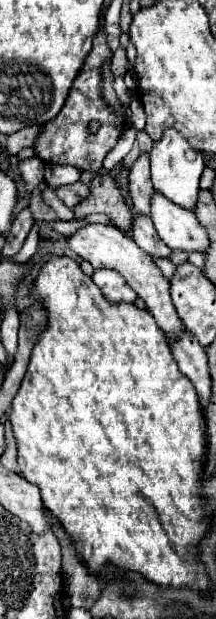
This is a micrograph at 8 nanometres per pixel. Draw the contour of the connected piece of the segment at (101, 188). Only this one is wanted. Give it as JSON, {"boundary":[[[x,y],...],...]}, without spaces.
{"boundary":[[[109,173],[93,177],[89,183],[89,197],[73,207],[75,217],[87,217],[91,213],[105,213],[113,219],[113,223],[129,231],[131,229],[131,211],[123,201],[123,195]]]}

